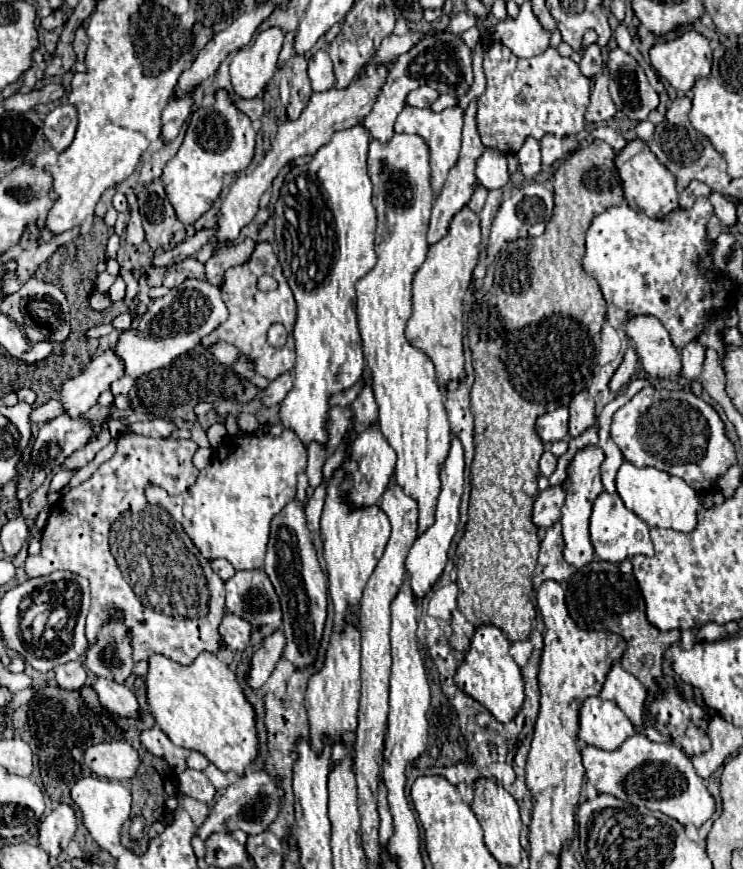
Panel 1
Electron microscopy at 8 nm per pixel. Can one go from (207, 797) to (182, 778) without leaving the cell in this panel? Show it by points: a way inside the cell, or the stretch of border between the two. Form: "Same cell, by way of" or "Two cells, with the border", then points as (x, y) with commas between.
Same cell, by way of (205, 796)

